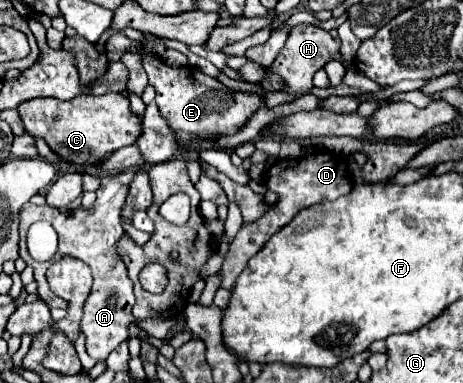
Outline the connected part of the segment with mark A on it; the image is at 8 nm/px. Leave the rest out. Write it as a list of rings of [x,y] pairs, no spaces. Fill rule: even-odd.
[[[127,170],[127,172],[121,172],[121,174],[115,174],[115,176],[103,176],[101,178],[101,186],[97,190],[97,200],[91,208],[83,208],[83,206],[77,206],[71,210],[71,214],[65,210],[53,210],[49,206],[31,206],[31,204],[25,204],[21,208],[21,224],[19,224],[19,230],[21,230],[21,242],[19,242],[19,256],[27,262],[27,266],[31,266],[35,270],[35,282],[39,286],[39,298],[43,302],[47,302],[51,308],[65,308],[67,304],[63,304],[61,298],[57,298],[55,294],[51,294],[49,290],[49,284],[47,284],[47,278],[45,278],[45,272],[47,268],[63,258],[63,256],[73,256],[73,258],[79,258],[83,260],[91,272],[93,272],[93,288],[91,288],[91,294],[87,296],[85,304],[83,304],[83,318],[81,318],[81,330],[87,338],[87,354],[93,358],[93,360],[107,360],[107,356],[121,344],[129,338],[129,332],[127,328],[131,324],[135,324],[137,320],[133,318],[131,314],[131,308],[135,304],[135,294],[133,294],[133,284],[127,276],[127,268],[123,264],[123,260],[117,256],[117,242],[119,238],[123,236],[123,228],[121,228],[121,222],[119,222],[119,214],[121,212],[121,204],[125,202],[125,196],[127,196],[127,188],[129,188],[129,180],[133,178],[133,170]],[[37,220],[47,220],[51,222],[51,226],[57,230],[59,234],[59,250],[55,254],[55,258],[51,262],[35,262],[29,252],[27,252],[27,244],[25,244],[25,236],[27,236],[27,230],[33,222]]]

